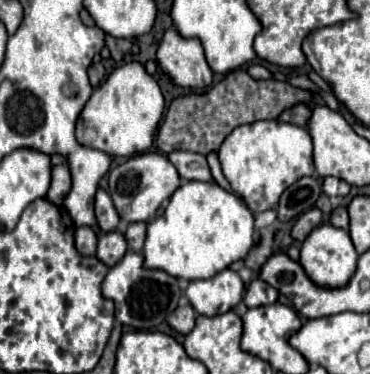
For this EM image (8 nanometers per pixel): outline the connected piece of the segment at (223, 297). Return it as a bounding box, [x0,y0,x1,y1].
[184,269,244,317]

